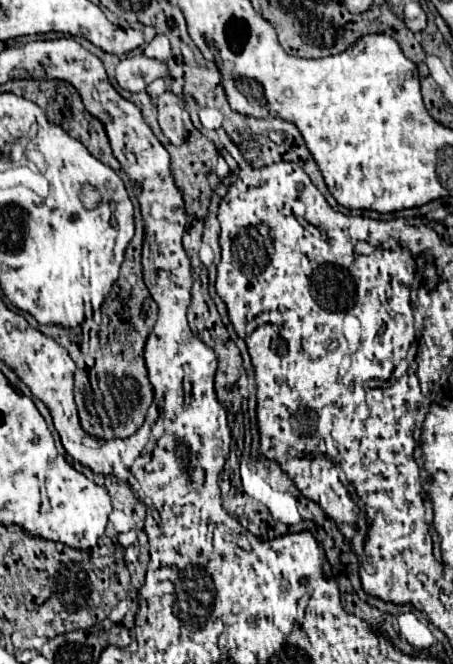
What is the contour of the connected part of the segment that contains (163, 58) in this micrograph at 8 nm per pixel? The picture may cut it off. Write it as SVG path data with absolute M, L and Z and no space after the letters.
M156 33L156 37L146 45L146 56L156 58L161 62L166 62L171 55L171 46L166 35Z

